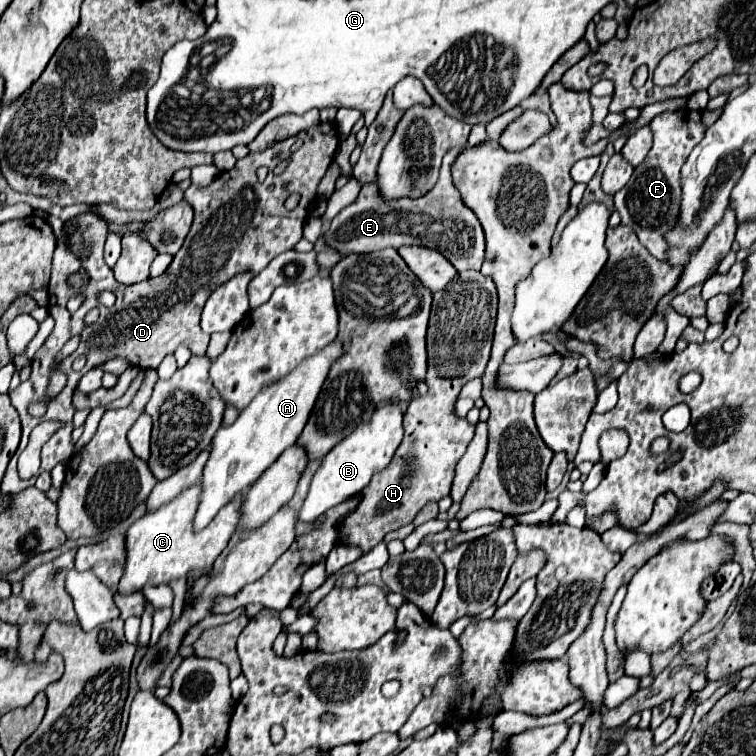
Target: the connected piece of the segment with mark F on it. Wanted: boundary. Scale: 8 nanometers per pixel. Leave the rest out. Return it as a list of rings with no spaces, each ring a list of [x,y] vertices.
[[[691,109],[659,113],[653,117],[649,127],[653,133],[653,147],[645,161],[635,167],[629,183],[615,195],[615,207],[621,215],[621,225],[631,227],[637,233],[641,245],[645,245],[653,257],[665,261],[663,233],[677,219],[677,205],[681,197],[679,171],[691,149],[703,139],[705,127],[701,125],[701,111]]]

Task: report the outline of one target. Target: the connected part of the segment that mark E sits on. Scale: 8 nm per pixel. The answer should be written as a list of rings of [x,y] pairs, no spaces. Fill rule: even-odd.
[[[464,147],[449,150],[441,164],[437,185],[421,199],[391,201],[389,205],[381,201],[379,189],[373,183],[365,183],[355,203],[347,205],[333,221],[329,231],[325,231],[325,241],[329,247],[337,249],[341,255],[349,253],[371,253],[385,247],[399,249],[401,245],[423,245],[437,249],[443,257],[451,261],[457,271],[481,269],[485,259],[485,235],[479,219],[459,197],[451,176],[451,165]]]

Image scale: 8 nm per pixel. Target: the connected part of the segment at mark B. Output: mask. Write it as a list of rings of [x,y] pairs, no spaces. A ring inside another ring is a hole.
[[[391,403],[387,407],[377,409],[371,417],[371,423],[359,425],[349,437],[345,437],[325,455],[309,485],[307,497],[299,511],[299,521],[305,523],[315,521],[319,515],[343,503],[347,497],[363,491],[363,487],[371,481],[371,477],[391,463],[401,439],[403,439],[403,411],[399,409],[399,405]]]

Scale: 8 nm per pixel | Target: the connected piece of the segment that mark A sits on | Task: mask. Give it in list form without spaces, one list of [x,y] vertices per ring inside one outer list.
[[[333,341],[317,355],[305,359],[289,377],[283,377],[271,387],[265,387],[237,417],[229,427],[219,427],[213,437],[209,459],[201,475],[201,497],[199,507],[193,517],[193,529],[199,531],[209,525],[209,521],[225,507],[235,495],[247,491],[263,471],[277,461],[277,457],[291,445],[295,445],[305,421],[309,419],[309,409],[321,391],[321,385],[329,373],[333,359],[341,355],[341,343]]]

